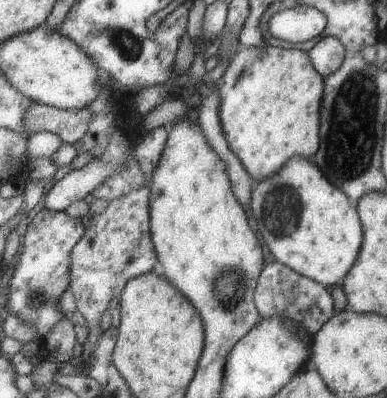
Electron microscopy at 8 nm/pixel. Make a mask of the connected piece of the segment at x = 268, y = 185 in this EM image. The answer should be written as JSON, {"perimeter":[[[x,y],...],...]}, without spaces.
{"perimeter":[[[291,157],[285,162],[285,166],[281,166],[281,170],[275,172],[273,176],[255,183],[251,192],[251,208],[253,209],[255,228],[261,233],[261,238],[263,238],[265,244],[267,244],[271,253],[273,253],[276,261],[289,266],[289,268],[301,274],[301,276],[305,276],[327,288],[331,288],[341,284],[343,278],[345,278],[349,270],[353,267],[353,264],[357,261],[361,246],[363,245],[363,230],[356,203],[349,199],[337,186],[329,182],[329,178],[326,178],[320,169],[317,170],[318,167],[313,162],[309,162],[309,160],[311,159]]]}

